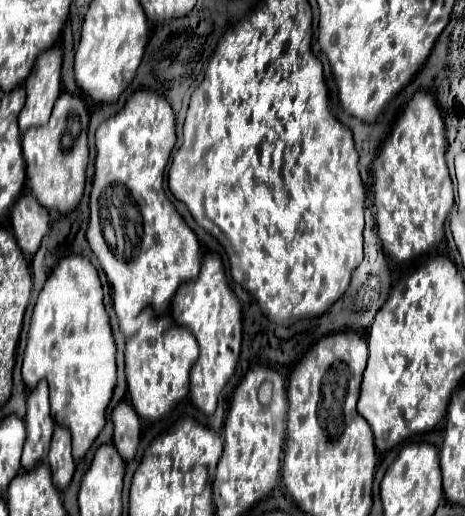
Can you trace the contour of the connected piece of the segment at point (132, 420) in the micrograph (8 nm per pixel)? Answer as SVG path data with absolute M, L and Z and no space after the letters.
M119 401L111 413L113 419L113 443L125 461L131 461L137 451L141 421L129 401Z

